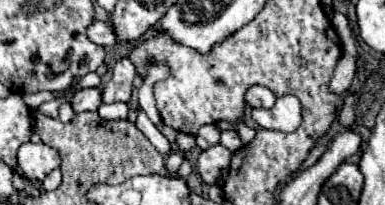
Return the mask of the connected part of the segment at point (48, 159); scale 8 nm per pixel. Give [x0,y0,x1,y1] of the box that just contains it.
[17,143,59,181]

